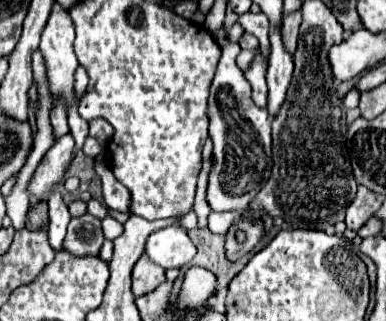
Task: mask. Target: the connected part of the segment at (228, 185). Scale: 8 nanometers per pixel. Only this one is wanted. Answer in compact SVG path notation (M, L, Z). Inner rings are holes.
M219 31L217 43L223 47L215 79L209 91L209 135L213 139L215 165L209 173L207 201L213 211L245 211L261 187L269 179L273 167L271 161L271 121L265 109L259 109L251 99L251 87L243 77L243 71L235 65L239 45L225 41L225 31Z

